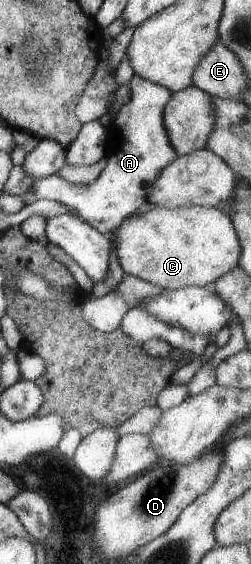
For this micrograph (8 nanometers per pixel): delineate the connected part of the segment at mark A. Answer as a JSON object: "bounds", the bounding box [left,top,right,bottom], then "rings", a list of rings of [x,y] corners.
{"bounds":[18,73,177,236],"rings":[[[136,73],[129,80],[130,98],[117,112],[110,131],[111,147],[108,150],[105,167],[91,182],[84,185],[66,182],[59,176],[50,175],[31,184],[31,189],[18,195],[24,206],[38,199],[61,202],[75,212],[94,230],[107,236],[129,217],[147,198],[151,182],[158,178],[160,171],[177,157],[177,152],[169,143],[162,124],[163,108],[171,97],[165,86],[147,81]]]}

